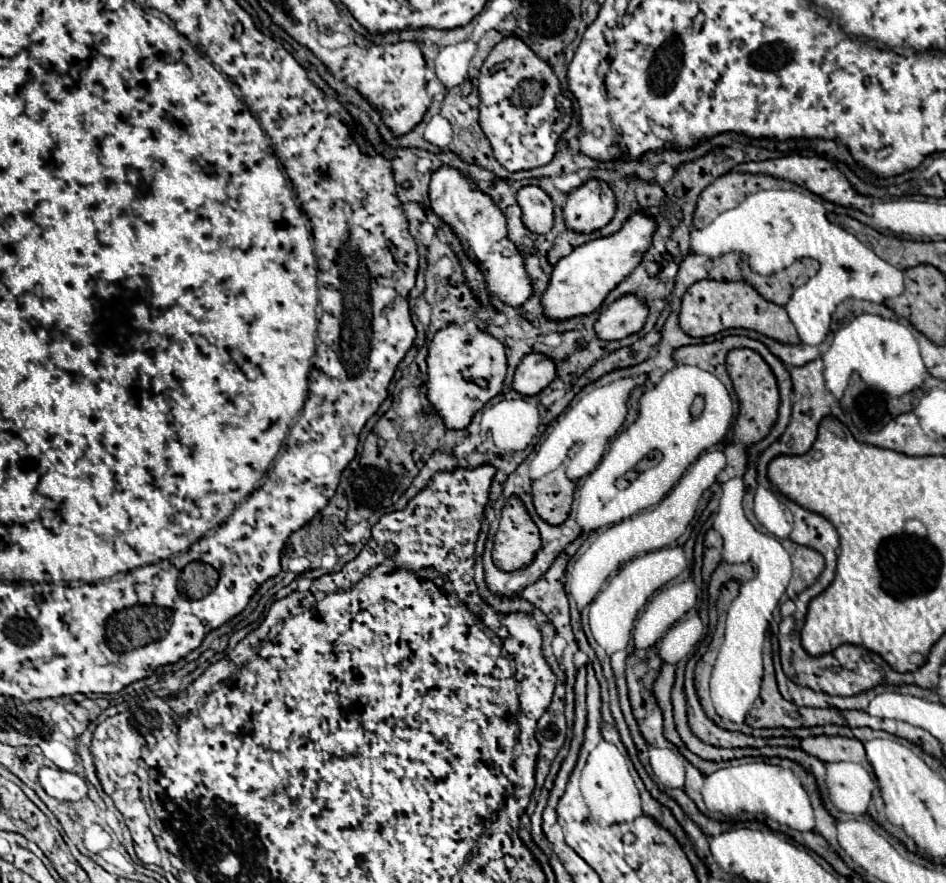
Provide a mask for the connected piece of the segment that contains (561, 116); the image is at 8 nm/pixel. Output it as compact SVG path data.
M502 38L482 64L478 78L480 92L480 126L492 144L496 160L510 172L540 168L552 160L556 154L556 144L560 136L572 122L572 100L560 90L560 80L548 62L538 58L520 38Z

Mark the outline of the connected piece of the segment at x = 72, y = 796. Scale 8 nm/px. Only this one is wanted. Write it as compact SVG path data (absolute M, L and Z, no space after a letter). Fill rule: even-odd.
M42 768L38 772L38 782L44 792L60 802L76 802L86 798L86 780L72 772L64 772L58 768Z

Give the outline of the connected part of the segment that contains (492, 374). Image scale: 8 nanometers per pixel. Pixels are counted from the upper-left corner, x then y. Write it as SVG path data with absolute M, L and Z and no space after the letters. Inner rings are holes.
M448 324L434 334L428 346L428 400L444 418L448 428L466 428L470 418L502 392L506 378L506 348L486 330L466 334L460 324Z

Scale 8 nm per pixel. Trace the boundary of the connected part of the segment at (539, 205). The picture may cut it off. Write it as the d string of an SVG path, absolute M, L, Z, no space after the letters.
M524 186L518 192L518 204L524 212L524 224L536 234L546 234L554 226L554 202L540 186Z

